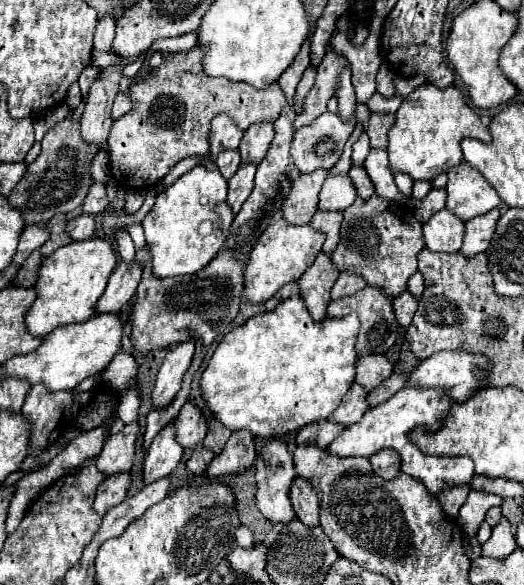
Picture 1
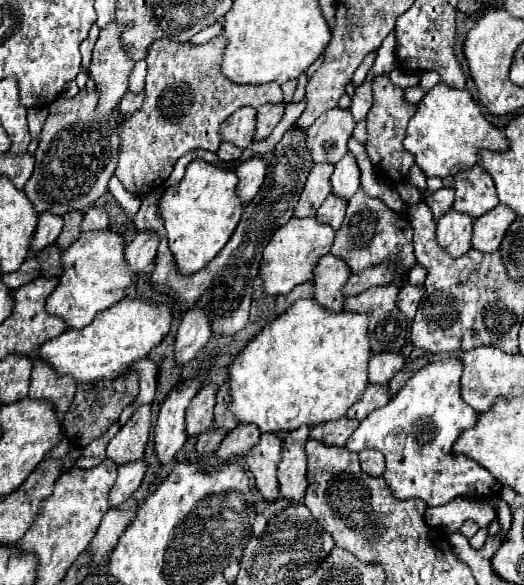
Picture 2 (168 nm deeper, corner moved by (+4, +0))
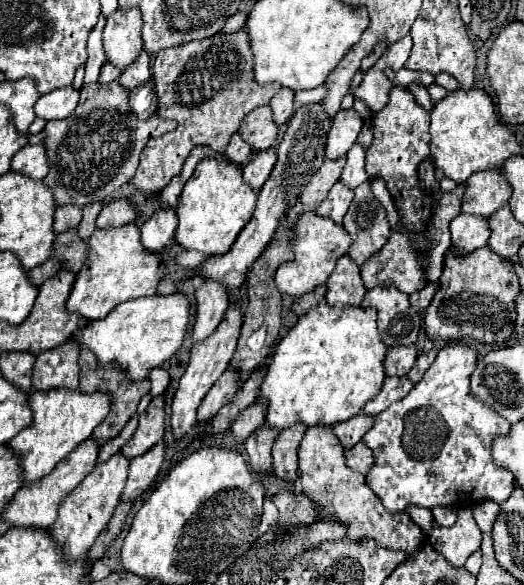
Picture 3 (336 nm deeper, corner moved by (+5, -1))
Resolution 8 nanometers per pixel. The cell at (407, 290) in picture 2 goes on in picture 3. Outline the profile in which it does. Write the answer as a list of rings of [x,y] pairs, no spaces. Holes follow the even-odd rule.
[[[429,282],[423,290],[419,290],[419,292],[413,292],[411,296],[409,296],[409,300],[411,300],[411,306],[415,308],[415,310],[419,310],[419,312],[423,312],[429,304],[431,304],[431,300],[433,300],[433,296],[435,296],[435,292],[437,292],[437,288],[439,288],[439,284],[435,282]]]

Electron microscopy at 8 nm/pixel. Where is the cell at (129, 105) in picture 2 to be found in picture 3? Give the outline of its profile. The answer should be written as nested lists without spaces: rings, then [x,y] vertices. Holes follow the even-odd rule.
[[[147,82],[139,88],[133,88],[129,94],[131,108],[141,120],[145,120],[157,112],[157,96],[155,96],[155,88],[151,88],[151,86],[153,86],[153,82]]]

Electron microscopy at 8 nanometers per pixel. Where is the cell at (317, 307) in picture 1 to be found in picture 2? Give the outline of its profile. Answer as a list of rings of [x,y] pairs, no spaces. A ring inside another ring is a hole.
[[[324,255],[314,267],[314,301],[334,313],[340,313],[344,301],[342,285],[348,277],[348,265],[342,259]]]

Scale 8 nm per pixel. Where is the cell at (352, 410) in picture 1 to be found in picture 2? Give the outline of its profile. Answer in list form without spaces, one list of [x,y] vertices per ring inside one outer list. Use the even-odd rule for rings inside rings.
[[[368,385],[366,391],[362,393],[362,399],[346,411],[346,417],[362,421],[368,413],[372,413],[378,407],[384,407],[388,401],[390,401],[390,393],[386,385]]]

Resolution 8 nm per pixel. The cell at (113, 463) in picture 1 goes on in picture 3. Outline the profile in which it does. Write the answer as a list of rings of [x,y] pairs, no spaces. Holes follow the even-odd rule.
[[[165,394],[153,398],[149,408],[139,418],[139,428],[133,438],[121,448],[121,454],[135,458],[153,448],[165,434]]]

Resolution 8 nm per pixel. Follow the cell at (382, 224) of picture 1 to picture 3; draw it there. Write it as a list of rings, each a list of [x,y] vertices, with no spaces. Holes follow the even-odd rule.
[[[363,182],[355,188],[355,198],[345,214],[343,228],[351,234],[353,244],[349,256],[361,266],[369,256],[379,252],[379,248],[389,240],[391,226],[385,216],[385,208],[373,196],[371,184]]]

